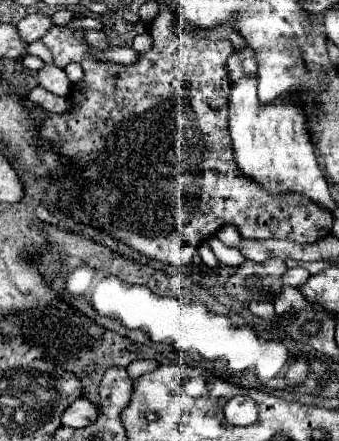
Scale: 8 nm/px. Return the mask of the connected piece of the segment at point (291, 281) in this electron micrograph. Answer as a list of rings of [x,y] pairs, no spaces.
[[[295,267],[295,269],[289,269],[289,271],[283,275],[283,285],[301,287],[307,279],[309,279],[309,271],[303,269],[303,267]]]

